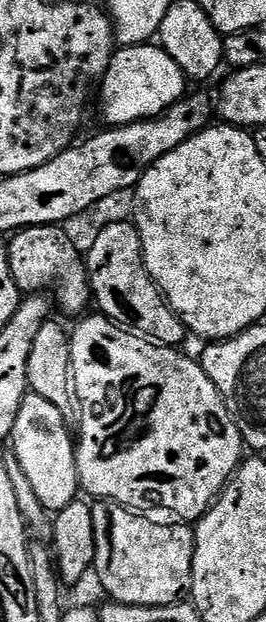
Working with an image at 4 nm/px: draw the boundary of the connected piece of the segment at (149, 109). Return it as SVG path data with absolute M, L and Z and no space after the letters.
M158 43L127 45L119 48L100 82L102 117L107 126L131 125L159 117L188 92L188 80L168 53Z

